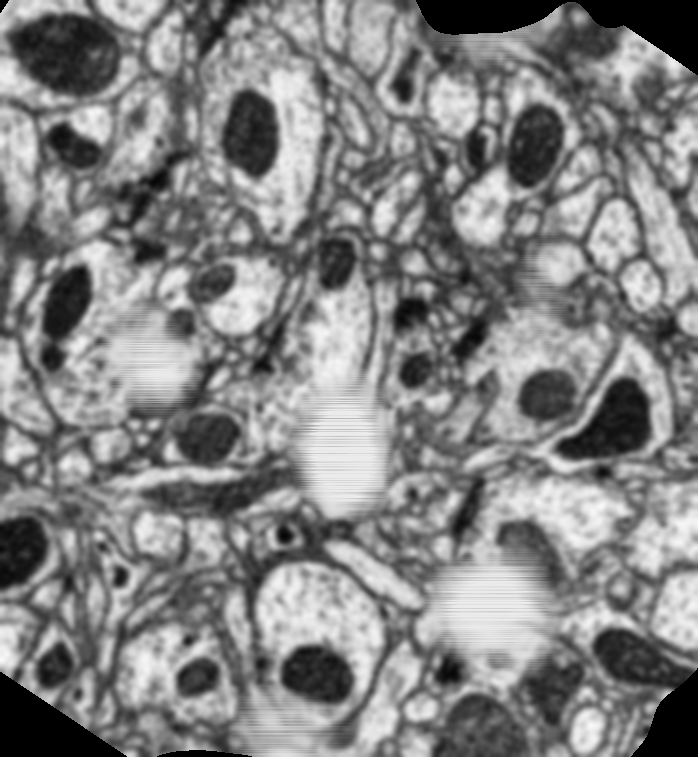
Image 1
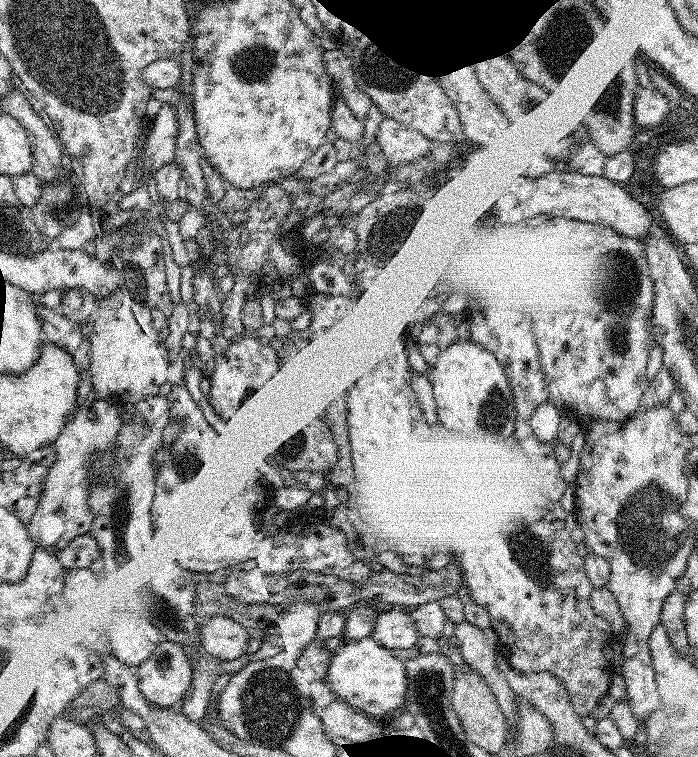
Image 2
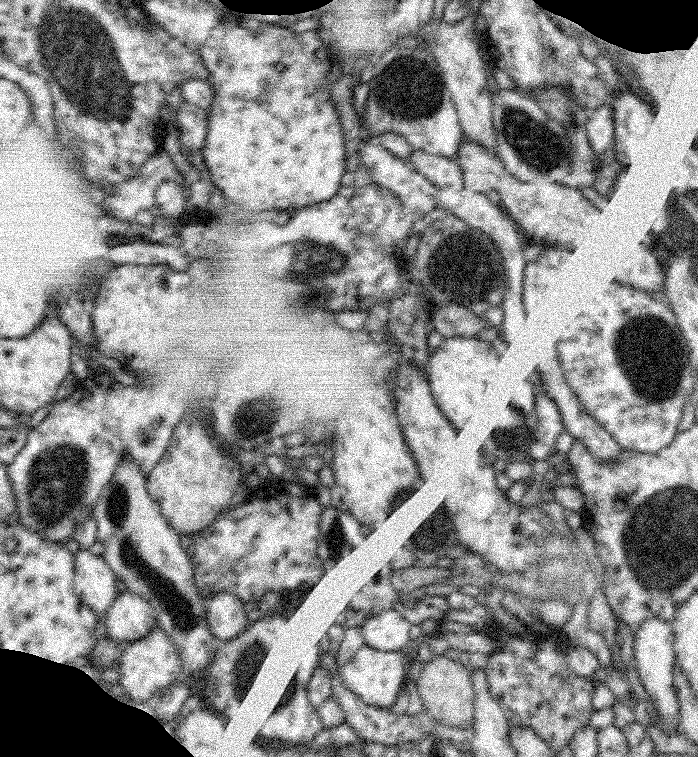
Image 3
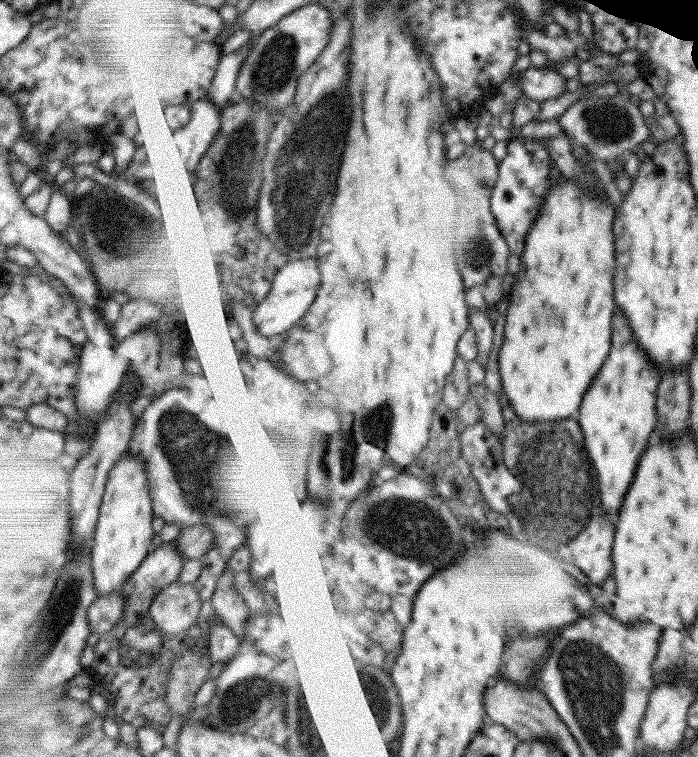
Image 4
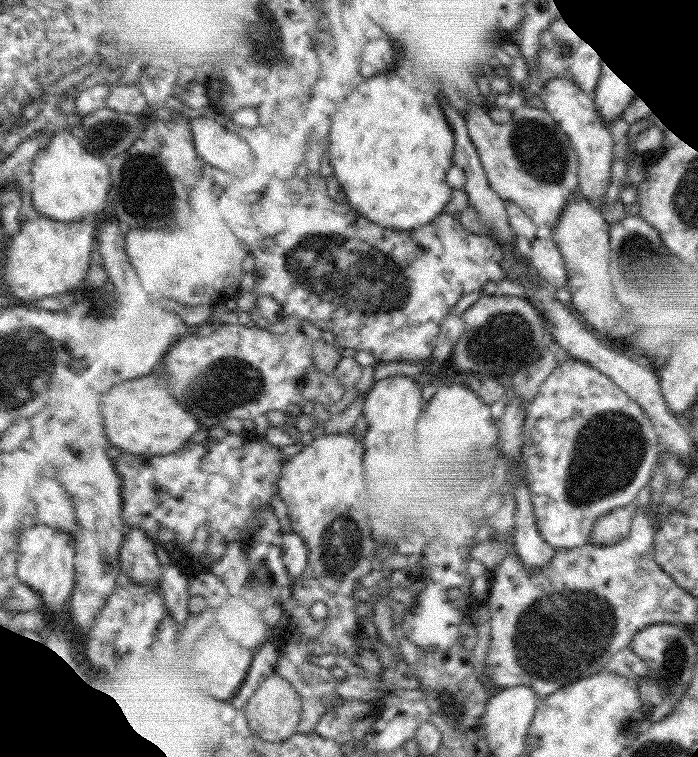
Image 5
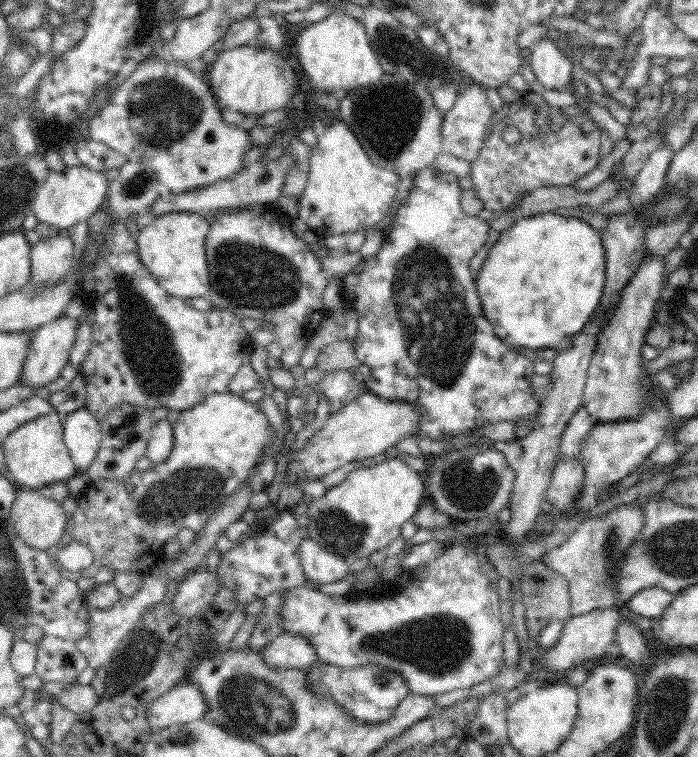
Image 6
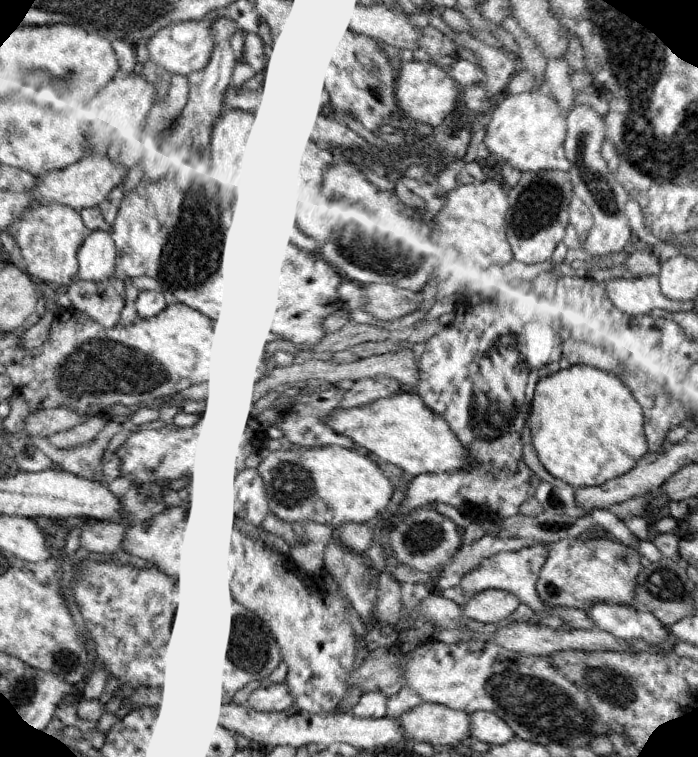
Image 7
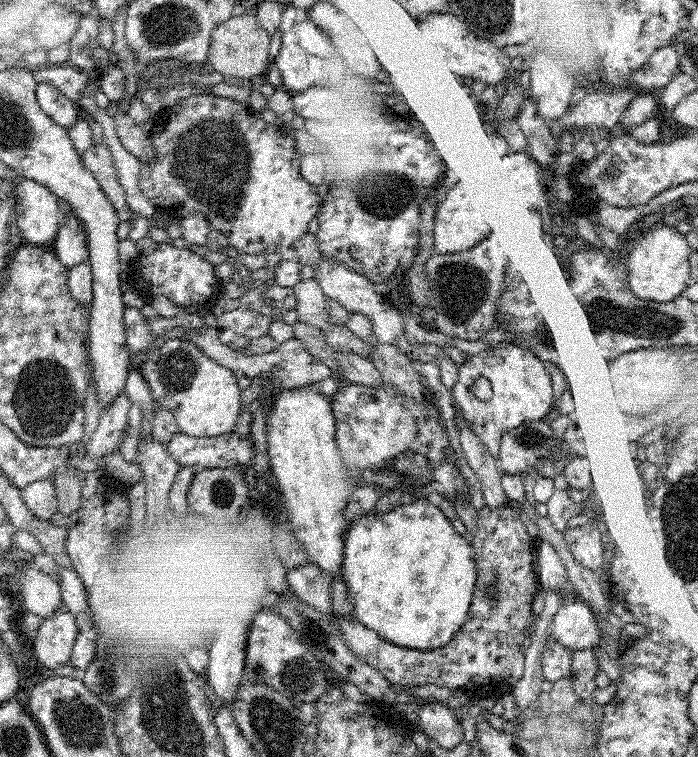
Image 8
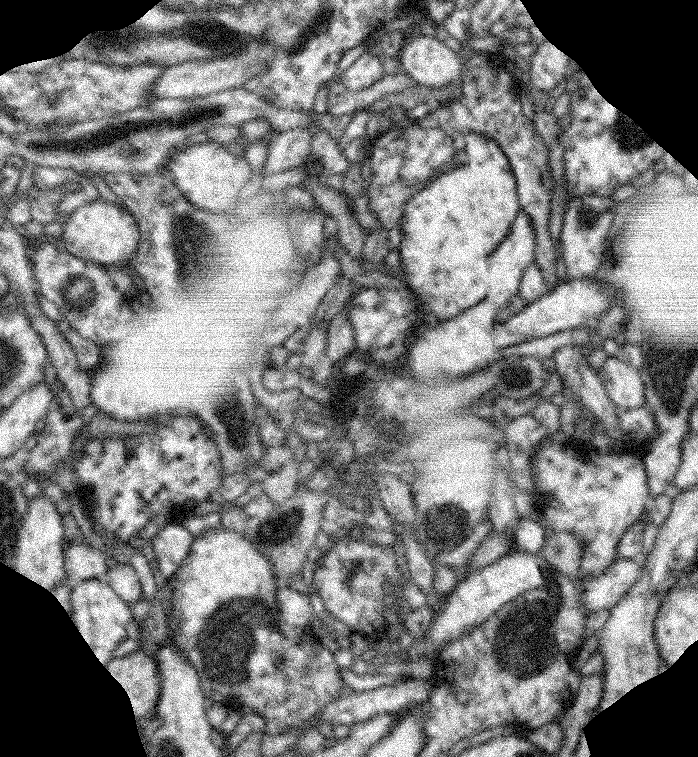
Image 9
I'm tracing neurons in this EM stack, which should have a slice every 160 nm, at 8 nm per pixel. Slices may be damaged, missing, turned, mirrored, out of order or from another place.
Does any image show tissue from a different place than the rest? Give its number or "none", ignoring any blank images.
4

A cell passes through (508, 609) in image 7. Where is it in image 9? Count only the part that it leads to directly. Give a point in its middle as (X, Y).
(623, 383)

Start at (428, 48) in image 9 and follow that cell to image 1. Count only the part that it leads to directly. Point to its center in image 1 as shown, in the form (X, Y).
(585, 733)

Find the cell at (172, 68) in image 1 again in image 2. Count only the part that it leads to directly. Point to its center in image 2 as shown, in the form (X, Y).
(672, 616)

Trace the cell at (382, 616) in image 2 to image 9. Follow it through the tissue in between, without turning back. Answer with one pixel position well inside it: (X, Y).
(124, 579)

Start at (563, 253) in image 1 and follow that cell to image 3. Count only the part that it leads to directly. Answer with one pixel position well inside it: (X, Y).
(228, 617)

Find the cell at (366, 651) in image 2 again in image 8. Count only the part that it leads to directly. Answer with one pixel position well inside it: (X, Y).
(307, 57)

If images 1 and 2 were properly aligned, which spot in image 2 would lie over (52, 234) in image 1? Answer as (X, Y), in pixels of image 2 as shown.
(666, 386)

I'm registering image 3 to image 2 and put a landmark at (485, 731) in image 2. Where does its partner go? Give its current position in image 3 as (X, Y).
(458, 719)

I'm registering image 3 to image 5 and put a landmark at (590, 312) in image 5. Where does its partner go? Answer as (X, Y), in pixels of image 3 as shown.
(533, 206)

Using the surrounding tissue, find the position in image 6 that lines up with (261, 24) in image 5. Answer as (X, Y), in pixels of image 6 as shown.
(594, 90)

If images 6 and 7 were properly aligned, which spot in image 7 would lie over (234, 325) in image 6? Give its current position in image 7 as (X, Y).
(329, 281)

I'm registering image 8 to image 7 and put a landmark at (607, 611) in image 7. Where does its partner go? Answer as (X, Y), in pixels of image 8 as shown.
(227, 686)

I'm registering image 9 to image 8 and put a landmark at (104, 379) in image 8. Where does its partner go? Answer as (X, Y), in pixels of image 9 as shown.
(481, 601)

